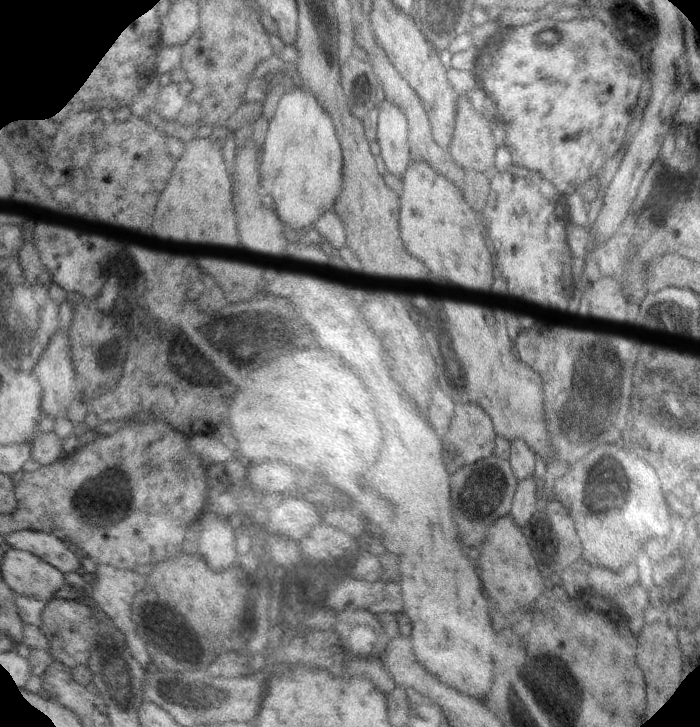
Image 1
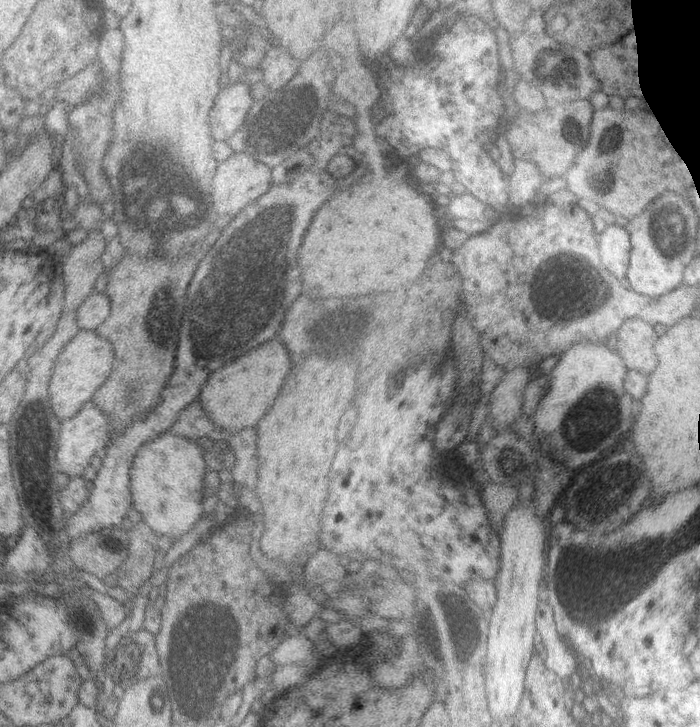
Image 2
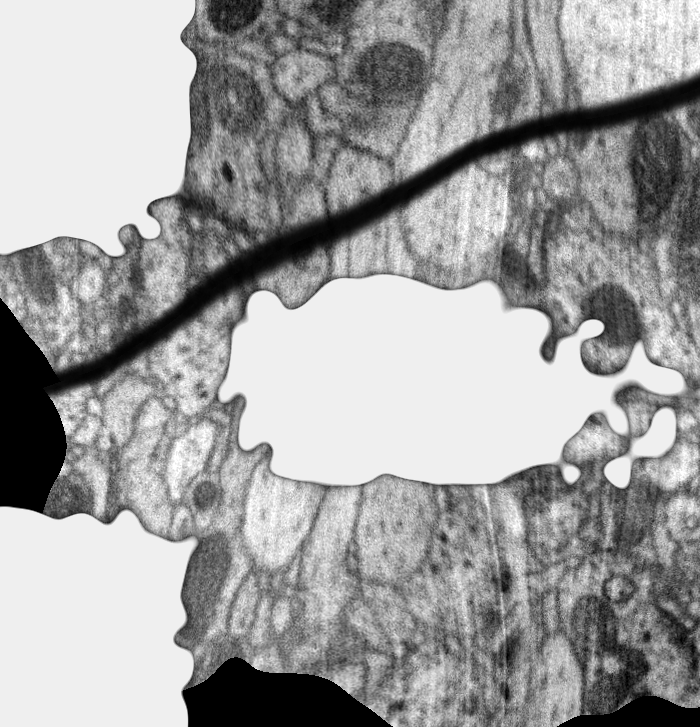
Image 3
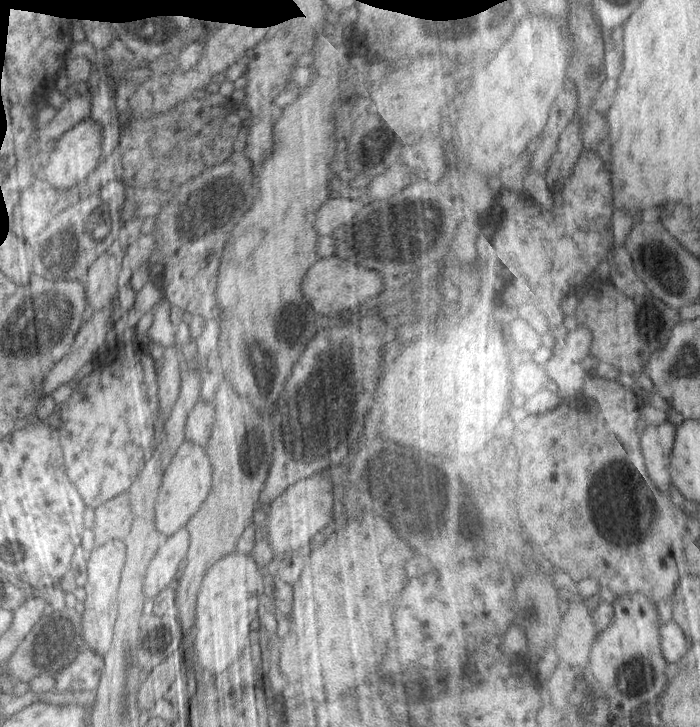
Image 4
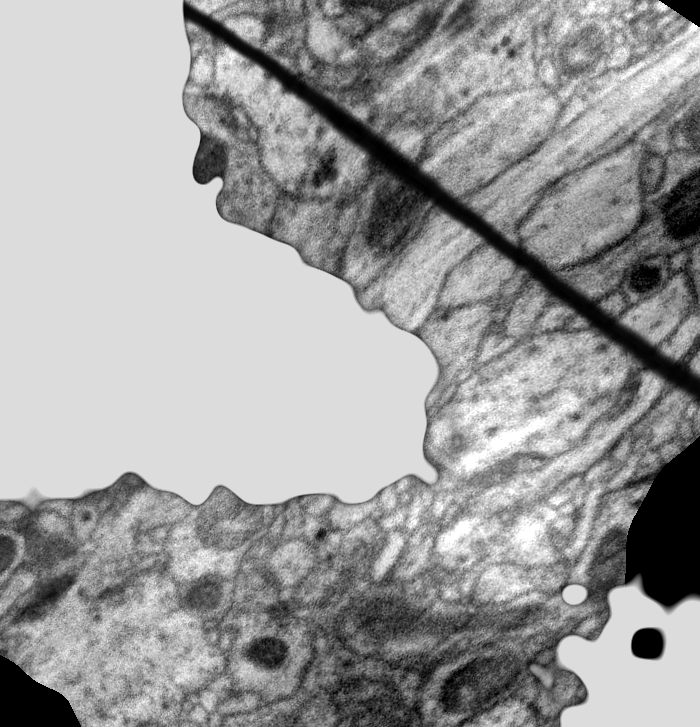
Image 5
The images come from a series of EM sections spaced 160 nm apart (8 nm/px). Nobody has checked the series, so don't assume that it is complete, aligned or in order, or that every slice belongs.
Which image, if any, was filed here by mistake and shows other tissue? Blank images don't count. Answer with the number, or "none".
none

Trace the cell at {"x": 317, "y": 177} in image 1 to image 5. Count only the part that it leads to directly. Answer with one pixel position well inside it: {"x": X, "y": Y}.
{"x": 589, "y": 209}

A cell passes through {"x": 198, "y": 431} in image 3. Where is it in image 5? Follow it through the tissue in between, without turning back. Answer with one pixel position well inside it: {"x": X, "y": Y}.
{"x": 642, "y": 326}

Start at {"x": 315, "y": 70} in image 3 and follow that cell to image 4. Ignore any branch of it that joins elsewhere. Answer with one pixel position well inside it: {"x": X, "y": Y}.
{"x": 387, "y": 184}

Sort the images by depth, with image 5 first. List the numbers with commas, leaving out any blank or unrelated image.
5, 3, 1, 4, 2

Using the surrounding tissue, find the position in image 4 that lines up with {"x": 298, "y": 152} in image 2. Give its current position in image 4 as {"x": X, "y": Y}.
{"x": 415, "y": 257}

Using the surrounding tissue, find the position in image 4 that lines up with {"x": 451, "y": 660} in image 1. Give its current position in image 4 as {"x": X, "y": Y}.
{"x": 521, "y": 88}

